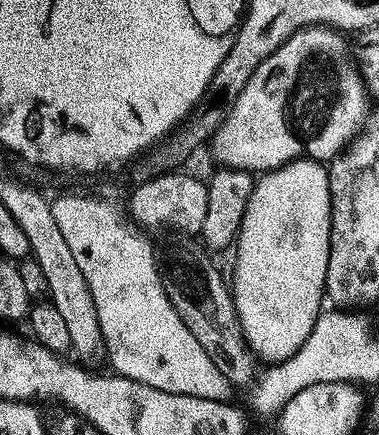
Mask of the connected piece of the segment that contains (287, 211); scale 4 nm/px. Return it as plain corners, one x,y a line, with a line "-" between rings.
307,156
295,158
293,162
287,162
284,166
279,166
276,170
269,170
255,179
252,195
246,204
246,216
242,216
240,225
240,235
236,237
234,251
236,250
236,263
232,266
232,278
230,274
230,289
232,297
236,300
236,311
242,324
242,332
250,344
250,348
255,352
257,359
264,364
275,364
294,356
298,348
310,336
310,328
314,328
317,316
322,312
322,307
326,302
324,293
324,281
326,280
326,268
330,260
330,232
332,231
332,205
330,204
330,188
328,187
328,168
323,162
316,161
315,158

